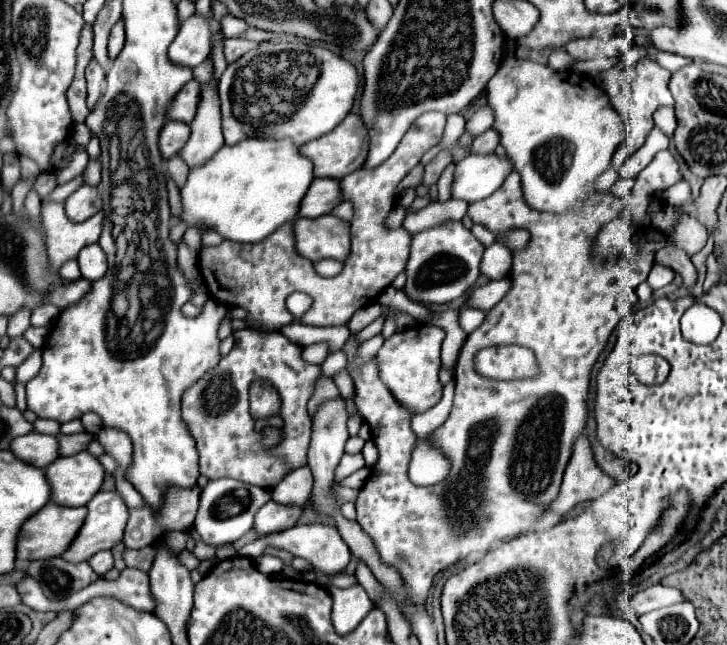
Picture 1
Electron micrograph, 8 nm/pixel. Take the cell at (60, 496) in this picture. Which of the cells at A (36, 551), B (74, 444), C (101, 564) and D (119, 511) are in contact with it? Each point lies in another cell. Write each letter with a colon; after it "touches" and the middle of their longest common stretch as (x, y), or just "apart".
A: touches (66, 505)
B: touches (73, 455)
C: apart
D: touches (92, 497)

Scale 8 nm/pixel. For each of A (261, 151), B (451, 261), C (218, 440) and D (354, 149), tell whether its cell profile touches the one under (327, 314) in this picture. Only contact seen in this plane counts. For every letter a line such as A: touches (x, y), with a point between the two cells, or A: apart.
A: touches (261, 239)
B: touches (409, 252)
C: touches (263, 332)
D: touches (351, 173)

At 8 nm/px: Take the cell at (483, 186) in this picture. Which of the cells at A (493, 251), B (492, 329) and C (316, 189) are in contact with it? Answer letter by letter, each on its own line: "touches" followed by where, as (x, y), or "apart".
A: apart
B: touches (493, 191)
C: apart

